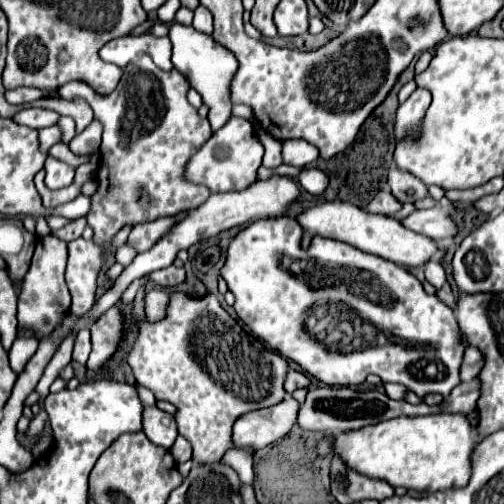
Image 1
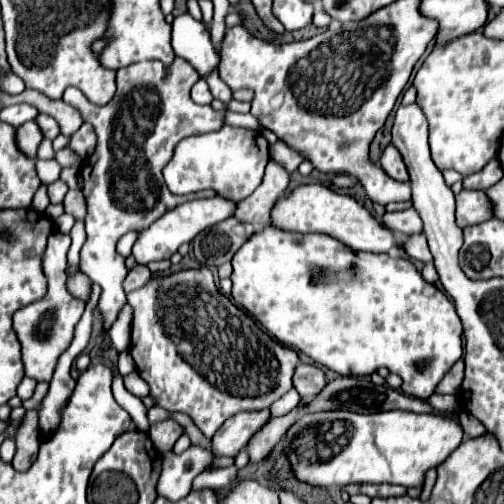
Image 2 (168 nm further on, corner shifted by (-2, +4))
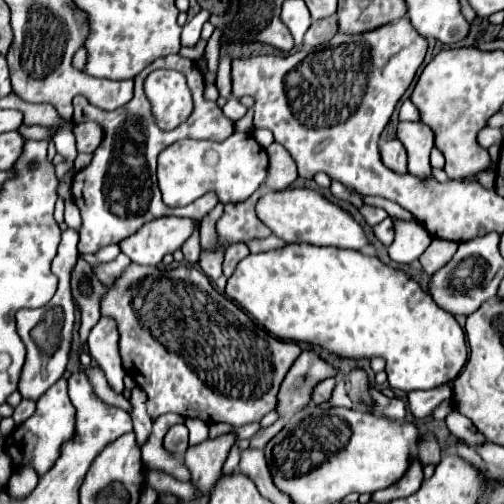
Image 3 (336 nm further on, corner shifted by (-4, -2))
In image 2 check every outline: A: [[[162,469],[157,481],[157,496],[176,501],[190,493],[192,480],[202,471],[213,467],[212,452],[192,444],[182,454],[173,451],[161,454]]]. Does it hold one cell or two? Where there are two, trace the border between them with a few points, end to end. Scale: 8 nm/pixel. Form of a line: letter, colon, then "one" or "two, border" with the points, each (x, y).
A: one

